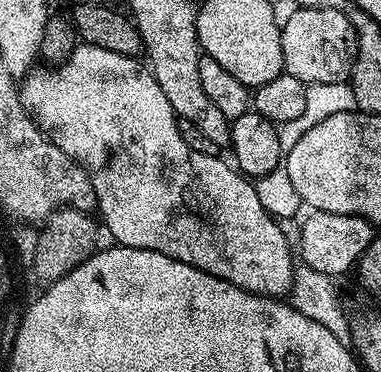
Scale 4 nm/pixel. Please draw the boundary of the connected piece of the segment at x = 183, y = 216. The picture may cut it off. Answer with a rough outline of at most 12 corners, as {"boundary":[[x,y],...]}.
{"boundary":[[77,44],[19,82],[116,245],[251,293],[293,242],[182,139],[151,68]]}

